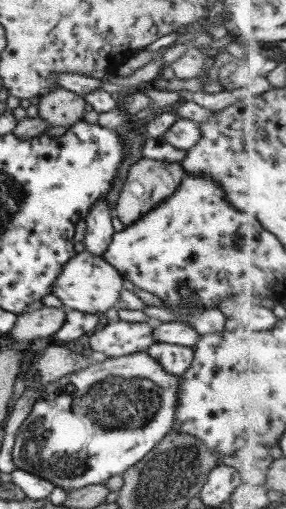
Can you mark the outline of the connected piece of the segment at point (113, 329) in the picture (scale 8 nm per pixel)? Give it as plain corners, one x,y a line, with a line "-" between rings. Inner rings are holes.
107,322
89,337
89,348
100,357
118,357
147,350
154,343
153,322

